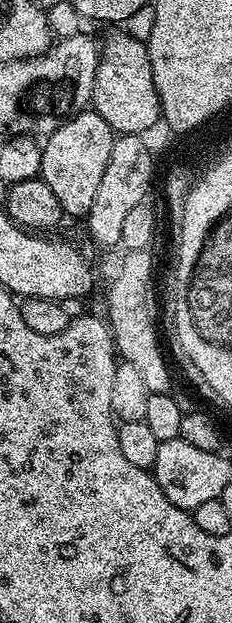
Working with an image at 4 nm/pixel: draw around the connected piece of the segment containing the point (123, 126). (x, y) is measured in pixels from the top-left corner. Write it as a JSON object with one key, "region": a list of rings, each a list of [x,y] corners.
{"region":[[[123,30],[109,32],[112,33],[102,40],[100,61],[94,74],[91,107],[111,126],[113,133],[122,136],[148,134],[156,123],[161,123],[162,113],[147,43],[135,40]]]}

